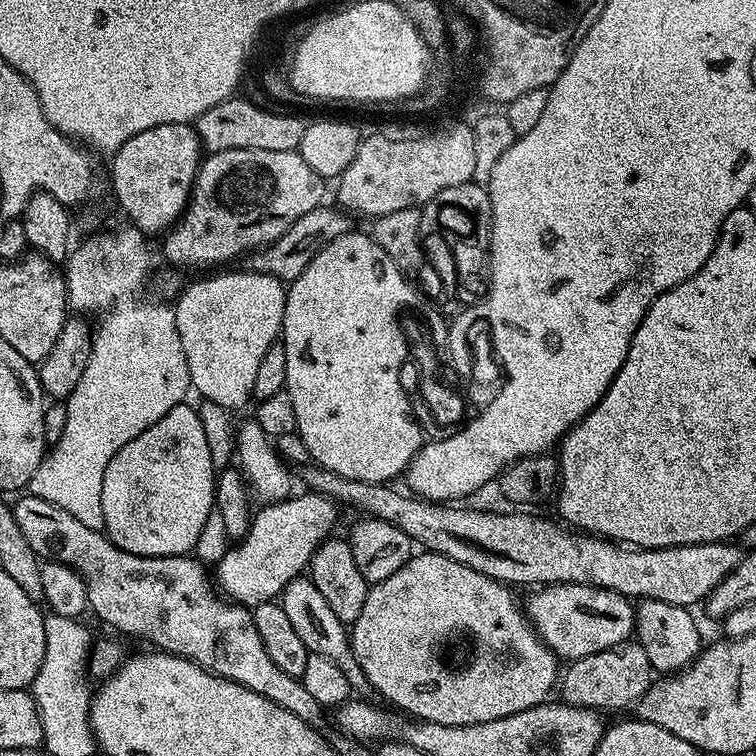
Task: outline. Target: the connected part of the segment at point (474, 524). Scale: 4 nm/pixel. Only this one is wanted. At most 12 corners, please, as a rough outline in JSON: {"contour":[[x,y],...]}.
{"contour":[[303,472],[311,491],[509,586],[585,584],[691,609],[739,543],[634,548]]}

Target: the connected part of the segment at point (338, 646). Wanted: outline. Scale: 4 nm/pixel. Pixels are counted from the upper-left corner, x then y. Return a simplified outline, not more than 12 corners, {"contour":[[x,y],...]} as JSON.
{"contour":[[307,575],[279,597],[302,646],[330,658],[349,689],[370,688],[350,632]]}

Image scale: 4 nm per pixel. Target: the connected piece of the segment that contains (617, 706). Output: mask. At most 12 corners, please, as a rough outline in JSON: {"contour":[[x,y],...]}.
{"contour":[[625,642],[573,660],[563,703],[631,709],[654,682],[646,650]]}

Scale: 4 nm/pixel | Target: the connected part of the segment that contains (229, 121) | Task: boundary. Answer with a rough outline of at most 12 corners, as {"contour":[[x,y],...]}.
{"contour":[[233,98],[194,122],[200,147],[297,151],[305,121]]}

